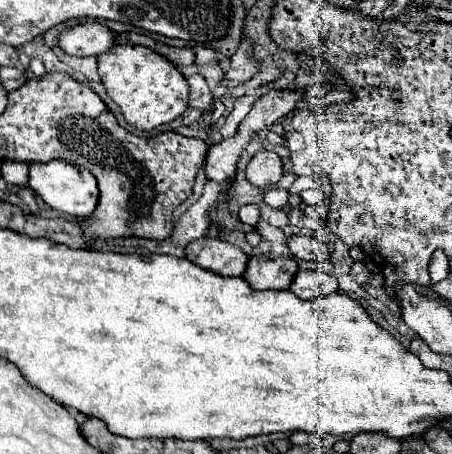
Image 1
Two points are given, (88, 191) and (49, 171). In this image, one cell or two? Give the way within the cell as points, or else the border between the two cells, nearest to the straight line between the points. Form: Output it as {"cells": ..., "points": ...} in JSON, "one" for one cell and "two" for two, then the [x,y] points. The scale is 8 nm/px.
{"cells":"one","points":[[69,182]]}

